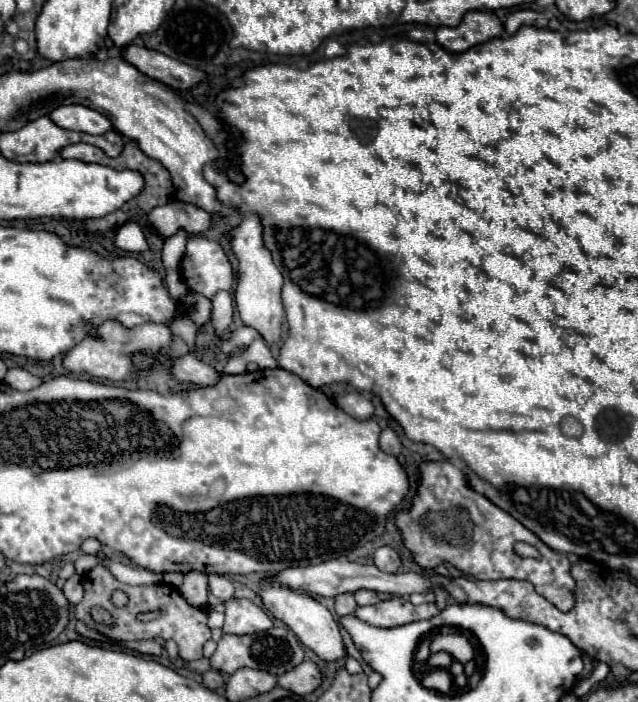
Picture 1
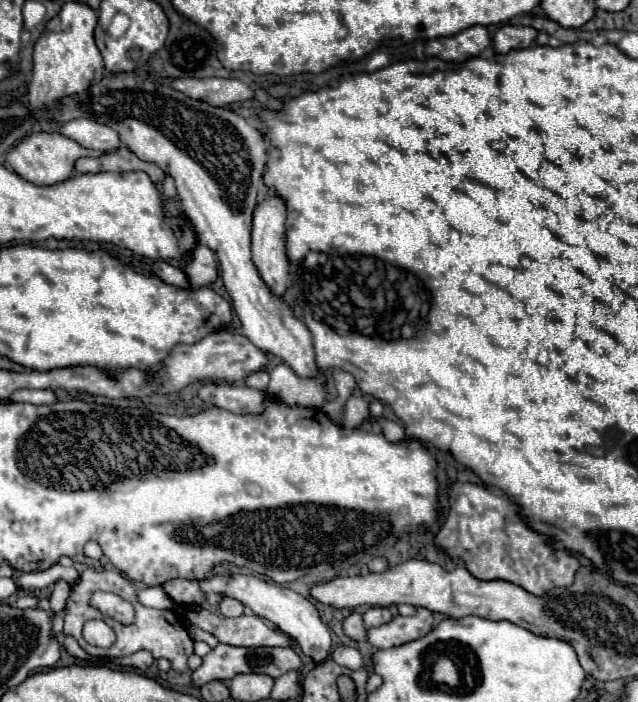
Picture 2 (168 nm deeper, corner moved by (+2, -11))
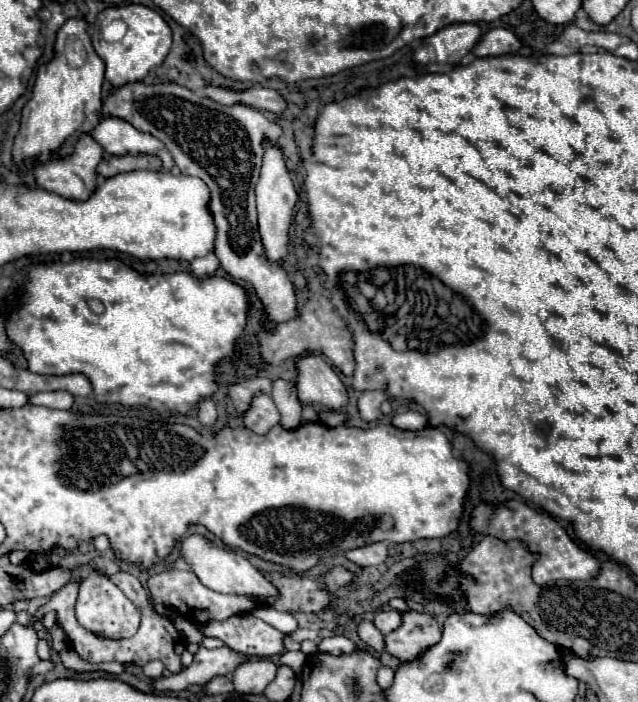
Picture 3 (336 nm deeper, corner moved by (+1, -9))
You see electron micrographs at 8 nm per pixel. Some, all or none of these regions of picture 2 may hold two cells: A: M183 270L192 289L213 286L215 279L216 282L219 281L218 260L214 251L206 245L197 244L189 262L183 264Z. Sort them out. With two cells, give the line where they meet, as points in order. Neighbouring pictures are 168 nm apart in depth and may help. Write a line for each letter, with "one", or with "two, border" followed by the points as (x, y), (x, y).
A: one

